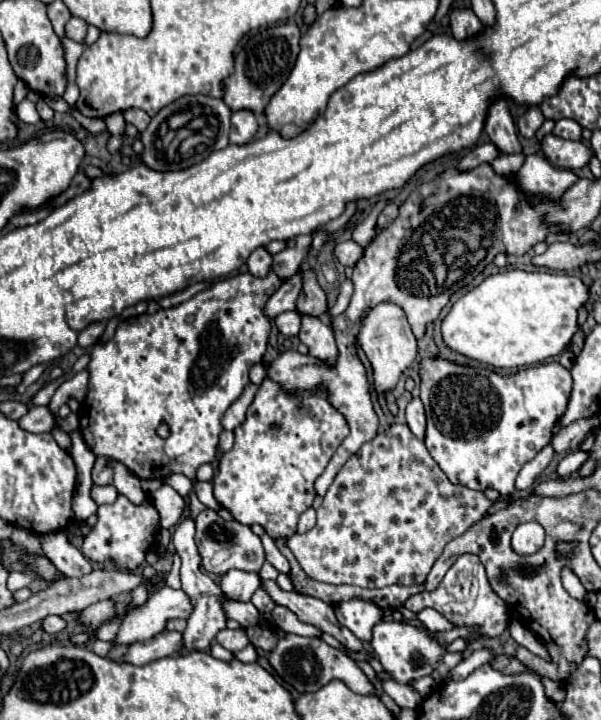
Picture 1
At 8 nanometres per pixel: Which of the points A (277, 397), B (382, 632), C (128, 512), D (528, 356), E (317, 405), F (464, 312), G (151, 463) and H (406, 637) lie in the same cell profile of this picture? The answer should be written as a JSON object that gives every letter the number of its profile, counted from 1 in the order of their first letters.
{"A":1,"B":2,"C":3,"D":4,"E":1,"F":4,"G":5,"H":2}

